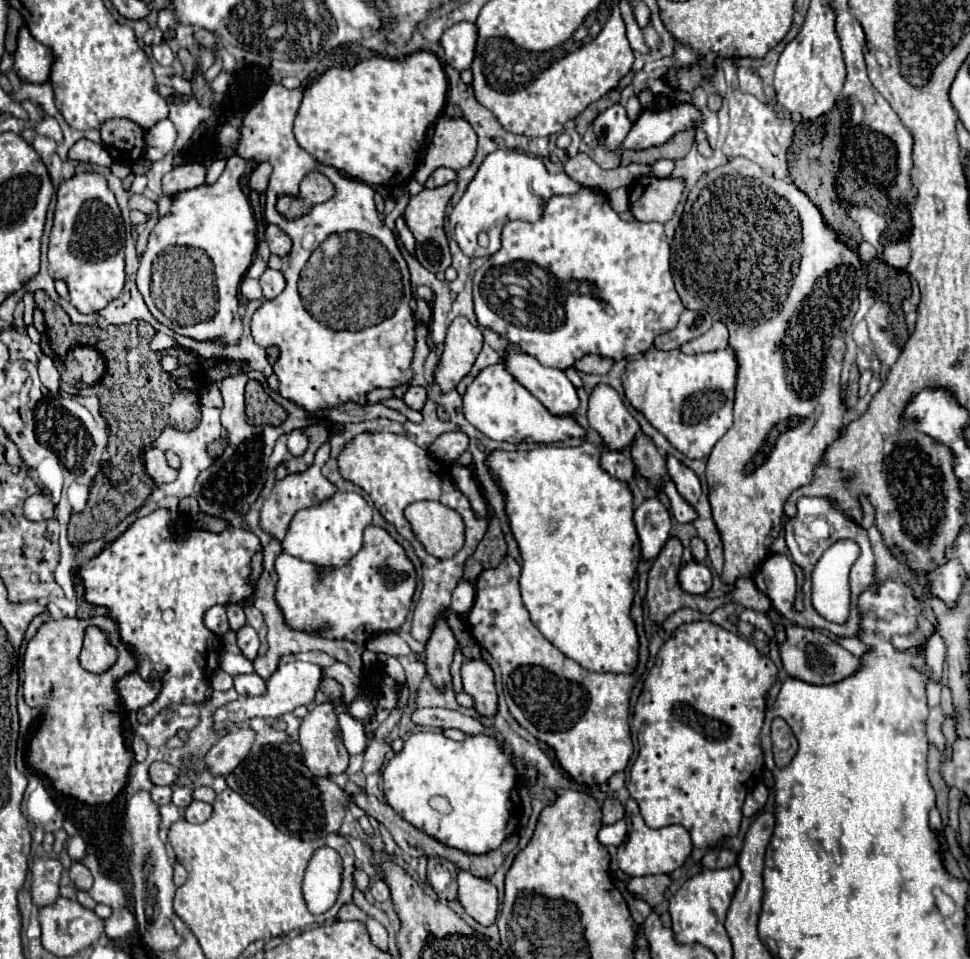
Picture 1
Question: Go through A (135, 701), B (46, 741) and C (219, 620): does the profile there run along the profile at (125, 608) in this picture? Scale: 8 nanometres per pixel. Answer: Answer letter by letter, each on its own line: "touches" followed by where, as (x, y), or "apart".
A: touches (150, 679)
B: touches (124, 642)
C: touches (204, 623)

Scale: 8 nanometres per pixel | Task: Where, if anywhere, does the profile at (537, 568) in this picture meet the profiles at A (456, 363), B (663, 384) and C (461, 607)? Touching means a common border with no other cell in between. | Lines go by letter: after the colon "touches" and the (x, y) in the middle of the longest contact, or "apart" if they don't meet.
A: apart
B: apart
C: apart

